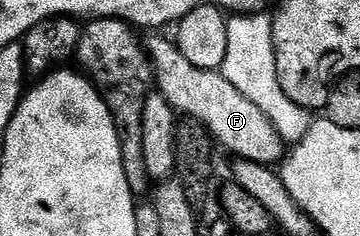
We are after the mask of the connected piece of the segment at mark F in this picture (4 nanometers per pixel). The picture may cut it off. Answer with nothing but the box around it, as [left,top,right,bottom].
[143,34,287,166]

